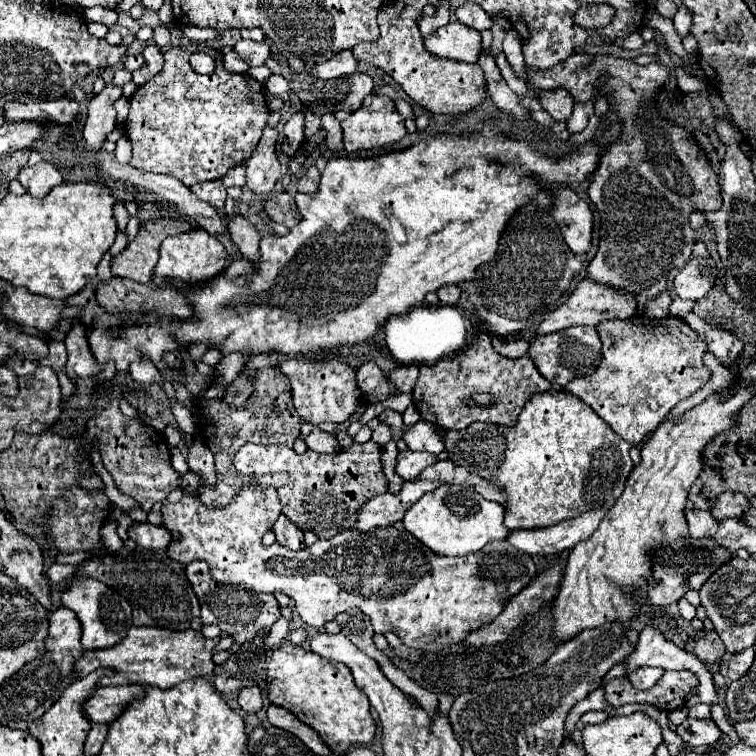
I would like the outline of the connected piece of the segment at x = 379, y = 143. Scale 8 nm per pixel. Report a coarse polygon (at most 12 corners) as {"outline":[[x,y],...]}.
{"outline":[[361,106],[343,122],[345,150],[399,142],[405,124],[395,108]]}

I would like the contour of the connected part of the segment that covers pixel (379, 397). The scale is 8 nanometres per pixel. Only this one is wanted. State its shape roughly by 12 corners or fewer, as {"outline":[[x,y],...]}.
{"outline":[[375,362],[357,368],[357,384],[369,402],[391,396],[389,380]]}

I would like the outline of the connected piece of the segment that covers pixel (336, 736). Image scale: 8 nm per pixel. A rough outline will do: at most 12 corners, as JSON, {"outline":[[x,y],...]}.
{"outline":[[309,648],[273,652],[269,702],[335,754],[373,740],[347,666]]}

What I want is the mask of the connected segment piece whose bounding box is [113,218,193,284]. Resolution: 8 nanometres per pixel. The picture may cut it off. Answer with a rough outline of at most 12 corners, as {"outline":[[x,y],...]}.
{"outline":[[171,218],[141,222],[113,258],[113,276],[147,284],[161,242],[193,230]]}

